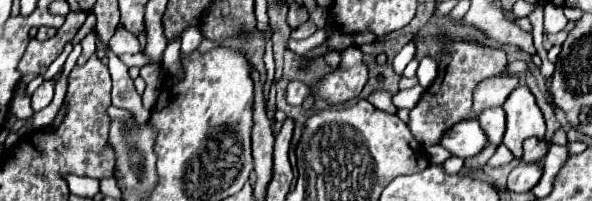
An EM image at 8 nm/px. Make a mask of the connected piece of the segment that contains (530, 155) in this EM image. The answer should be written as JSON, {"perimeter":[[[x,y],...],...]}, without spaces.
{"perimeter":[[[525,139],[525,143],[523,143],[523,157],[521,157],[521,161],[525,161],[525,163],[537,163],[539,159],[543,159],[545,157],[545,153],[547,153],[547,145],[545,145],[545,141],[539,141],[539,139]]]}

